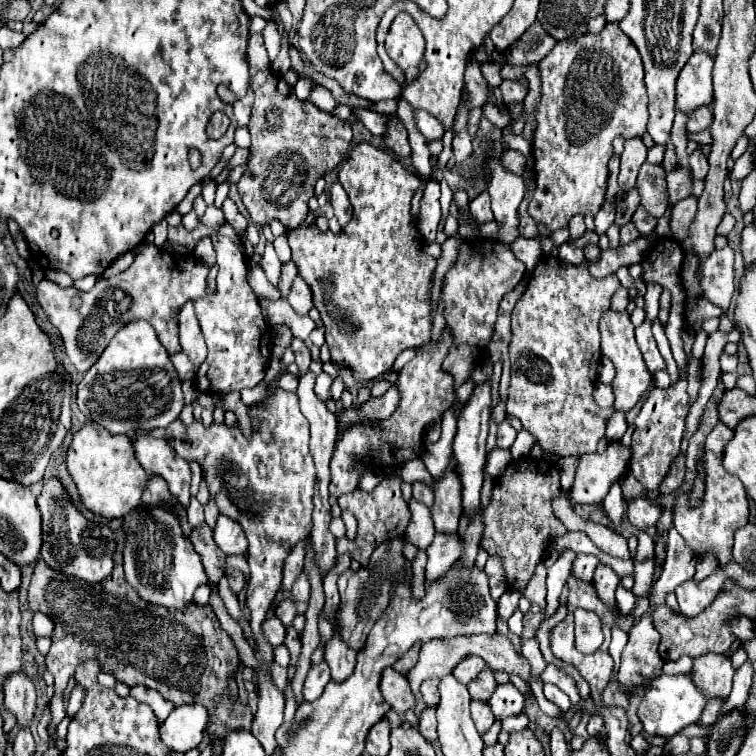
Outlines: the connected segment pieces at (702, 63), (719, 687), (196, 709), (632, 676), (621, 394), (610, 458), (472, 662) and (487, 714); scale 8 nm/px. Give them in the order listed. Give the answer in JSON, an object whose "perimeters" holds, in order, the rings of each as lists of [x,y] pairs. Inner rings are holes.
{"perimeters":[[[[696,50],[682,68],[676,82],[676,108],[692,112],[712,104],[712,62],[714,56]]],[[[704,654],[694,660],[694,682],[708,698],[728,698],[732,690],[734,666],[726,654]]],[[[176,706],[164,724],[160,724],[162,742],[174,752],[188,752],[202,742],[208,712],[204,706]]],[[[648,614],[640,616],[640,622],[636,622],[632,626],[628,636],[630,636],[630,640],[622,650],[622,662],[620,662],[620,672],[618,672],[620,692],[626,696],[630,696],[634,690],[648,690],[648,686],[652,686],[652,682],[662,674],[662,666],[664,666],[664,660],[658,654],[660,634],[652,626],[652,618]]],[[[606,312],[600,320],[600,332],[602,332],[602,354],[610,358],[612,364],[616,366],[616,378],[612,382],[614,406],[616,410],[628,412],[638,404],[642,394],[650,388],[652,374],[648,374],[648,368],[644,366],[644,358],[634,340],[634,324],[626,312]]],[[[610,442],[604,454],[582,454],[578,458],[570,500],[574,504],[598,504],[610,486],[628,470],[630,448]]],[[[468,656],[468,658],[462,658],[462,662],[452,670],[452,674],[454,674],[460,682],[468,684],[468,682],[474,680],[474,678],[480,674],[480,670],[484,670],[484,668],[486,668],[486,666],[484,666],[484,660],[482,660],[482,658]]],[[[472,700],[470,712],[472,712],[472,720],[474,720],[474,724],[476,724],[476,730],[478,730],[482,736],[484,736],[484,734],[490,730],[490,726],[496,722],[496,718],[494,718],[488,702]]]]}

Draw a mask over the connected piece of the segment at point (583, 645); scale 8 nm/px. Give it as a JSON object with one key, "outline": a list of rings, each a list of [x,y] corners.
{"outline":[[[576,610],[576,640],[580,652],[594,652],[604,642],[600,618],[586,610]]]}

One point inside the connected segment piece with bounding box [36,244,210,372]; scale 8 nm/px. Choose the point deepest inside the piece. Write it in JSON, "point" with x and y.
{"point":[158,283]}

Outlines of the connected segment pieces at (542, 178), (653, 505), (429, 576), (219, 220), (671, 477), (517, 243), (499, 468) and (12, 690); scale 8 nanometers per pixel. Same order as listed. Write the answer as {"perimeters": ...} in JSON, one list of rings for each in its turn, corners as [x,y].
{"perimeters":[[[[606,24],[600,34],[584,34],[576,40],[562,40],[540,62],[542,100],[538,106],[538,126],[534,132],[532,154],[536,170],[536,192],[528,204],[536,224],[550,232],[566,228],[576,214],[596,214],[606,200],[608,160],[614,154],[612,140],[617,136],[642,136],[648,126],[648,94],[644,90],[644,66],[640,52],[618,24]]],[[[634,498],[628,502],[626,516],[628,516],[630,524],[640,530],[654,526],[660,518],[660,504],[650,498]]],[[[436,534],[434,542],[426,550],[428,564],[426,564],[424,584],[432,584],[438,578],[442,578],[442,574],[446,574],[446,570],[458,560],[460,550],[462,550],[462,546],[460,546],[456,534],[452,534],[452,536]]],[[[208,206],[206,208],[206,214],[202,216],[202,224],[208,226],[208,228],[218,228],[222,224],[226,224],[226,218],[224,218],[224,212],[214,208],[214,206]]],[[[678,456],[672,464],[670,464],[670,472],[668,476],[664,478],[664,484],[660,486],[660,492],[662,494],[668,494],[668,492],[674,492],[684,480],[684,456]]],[[[518,236],[512,244],[510,244],[512,252],[516,254],[516,258],[528,262],[530,260],[530,272],[536,268],[540,256],[542,256],[542,240],[540,238],[524,238],[524,236]]],[[[495,447],[490,454],[485,465],[485,470],[492,480],[496,480],[506,470],[508,462],[512,462],[512,456],[510,456],[510,450],[498,447]]],[[[26,672],[10,674],[4,682],[4,706],[16,714],[18,726],[30,726],[36,704],[36,690],[32,678]]]]}

